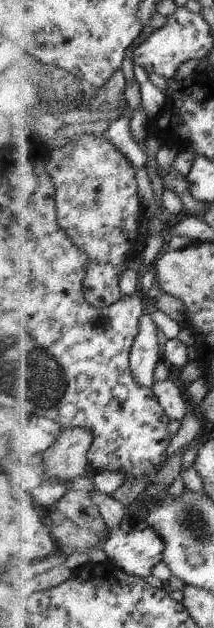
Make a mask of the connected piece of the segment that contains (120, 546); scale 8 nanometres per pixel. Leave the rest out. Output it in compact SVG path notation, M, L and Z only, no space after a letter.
M97 494L95 502L97 502L99 508L103 508L102 513L110 520L109 536L104 545L104 552L108 557L115 560L115 566L128 571L130 575L149 578L153 574L153 568L159 562L165 561L166 540L164 536L161 533L158 534L158 530L150 525L146 529L133 530L130 533L125 532L121 528L121 520L123 520L128 506L119 499L119 495Z

